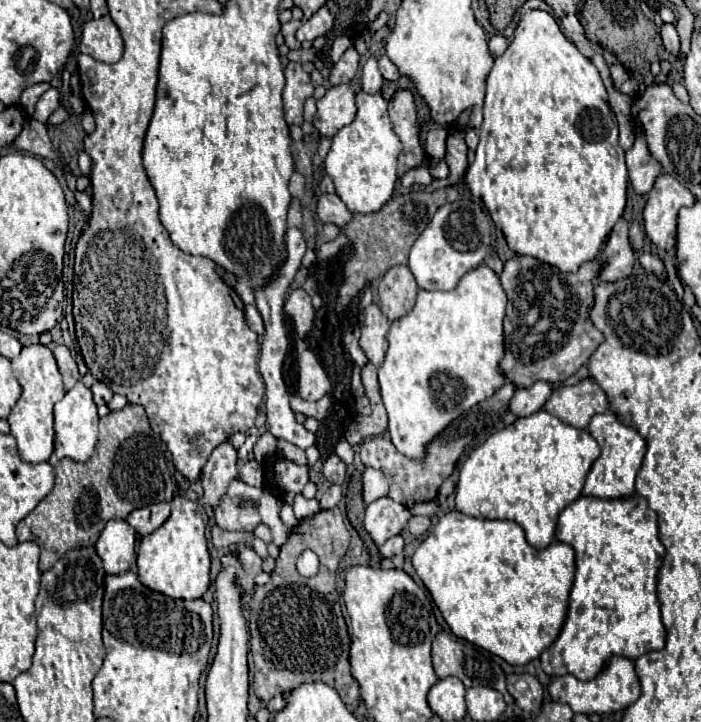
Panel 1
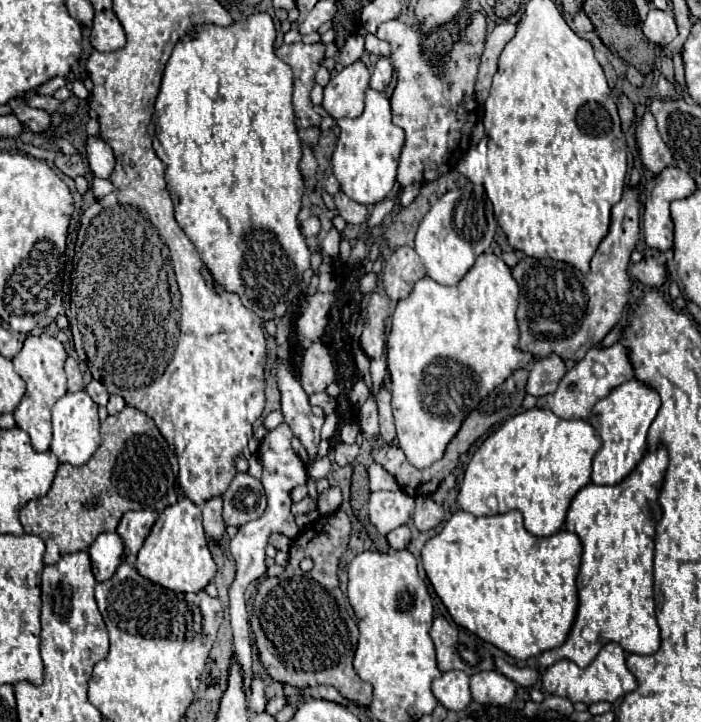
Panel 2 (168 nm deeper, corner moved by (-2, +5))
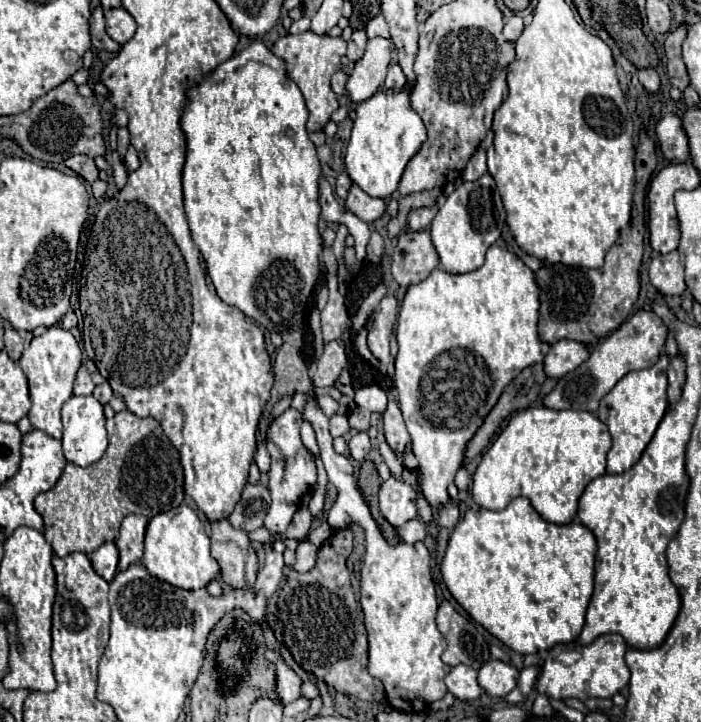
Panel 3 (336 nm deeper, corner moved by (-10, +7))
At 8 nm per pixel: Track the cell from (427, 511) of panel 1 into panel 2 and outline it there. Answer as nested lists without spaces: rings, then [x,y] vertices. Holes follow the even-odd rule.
[[[530,409],[524,411],[506,423],[480,445],[480,449],[472,455],[464,481],[458,493],[458,505],[472,515],[496,515],[510,509],[518,509],[524,515],[526,529],[536,537],[548,537],[562,529],[566,511],[574,495],[590,483],[592,475],[592,459],[602,447],[602,439],[598,431],[584,419],[560,419],[550,409]]]

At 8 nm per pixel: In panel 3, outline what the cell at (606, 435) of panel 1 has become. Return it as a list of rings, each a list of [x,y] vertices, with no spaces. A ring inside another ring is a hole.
[[[668,335],[666,353],[662,355],[662,359],[658,363],[654,363],[648,369],[632,371],[632,373],[624,375],[614,385],[614,389],[600,401],[598,417],[608,425],[610,435],[612,435],[612,449],[608,451],[606,473],[620,475],[626,469],[630,469],[640,459],[646,445],[654,437],[654,433],[658,429],[658,423],[662,421],[662,417],[666,415],[666,409],[668,409],[668,401],[666,401],[666,387],[668,387],[666,369],[668,369],[668,355],[674,355],[674,353],[678,353],[678,345],[676,345],[674,335]]]

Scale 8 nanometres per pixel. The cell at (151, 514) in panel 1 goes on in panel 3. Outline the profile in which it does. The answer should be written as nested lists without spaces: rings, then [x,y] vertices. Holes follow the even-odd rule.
[[[128,515],[122,521],[120,537],[116,539],[116,547],[120,551],[118,569],[126,569],[132,563],[138,563],[144,555],[144,535],[146,535],[148,517]]]

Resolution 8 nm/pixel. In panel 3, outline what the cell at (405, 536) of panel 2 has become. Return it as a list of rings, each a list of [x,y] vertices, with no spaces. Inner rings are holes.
[[[412,519],[412,521],[404,523],[404,525],[398,527],[396,531],[398,531],[398,535],[400,535],[400,539],[402,539],[404,543],[424,541],[424,537],[426,537],[426,525],[424,525],[422,521],[418,521],[418,519]]]

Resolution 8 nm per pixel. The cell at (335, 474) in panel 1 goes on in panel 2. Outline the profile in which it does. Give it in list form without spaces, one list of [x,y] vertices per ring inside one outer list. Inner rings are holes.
[[[338,443],[338,445],[334,447],[334,459],[336,459],[338,465],[348,465],[348,463],[352,463],[352,461],[356,459],[358,451],[360,451],[360,447],[358,447],[356,443],[352,443],[352,445]]]

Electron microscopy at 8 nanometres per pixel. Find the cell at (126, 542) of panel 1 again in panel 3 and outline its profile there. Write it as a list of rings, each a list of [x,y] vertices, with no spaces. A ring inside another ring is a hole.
[[[108,541],[90,555],[90,561],[98,575],[102,575],[106,581],[112,581],[118,567],[118,547],[112,541]]]

